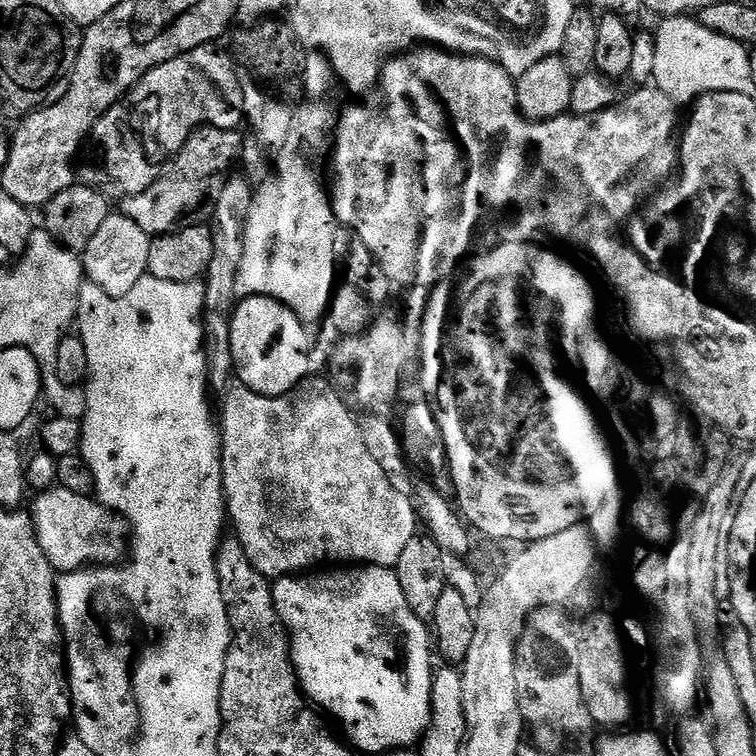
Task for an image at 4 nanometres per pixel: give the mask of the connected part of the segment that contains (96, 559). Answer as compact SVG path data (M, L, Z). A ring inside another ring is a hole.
M59 486L37 491L35 496L36 501L30 507L32 529L53 572L63 574L89 566L116 566L129 555L130 529L127 522L92 496L74 494Z

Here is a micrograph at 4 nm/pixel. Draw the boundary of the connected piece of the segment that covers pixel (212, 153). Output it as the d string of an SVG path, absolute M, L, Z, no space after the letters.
M201 126L193 132L184 149L176 153L167 161L166 167L157 175L156 180L149 188L141 192L132 192L125 195L123 215L134 222L134 226L142 226L142 230L150 237L165 236L179 228L189 228L195 224L208 224L212 217L218 194L225 182L229 180L232 167L237 167L242 156L242 136L235 128L214 128Z

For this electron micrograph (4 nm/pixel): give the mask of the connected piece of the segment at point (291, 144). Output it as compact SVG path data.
M304 104L293 111L290 134L276 153L268 175L255 185L252 193L252 205L246 218L244 253L236 278L237 297L265 296L276 300L303 322L325 319L338 284L338 266L333 258L334 217L330 200L325 185L323 188L316 177L315 166L304 153L304 144L314 143L318 132L326 125L329 127L333 118L334 112L332 116L331 110L324 104Z

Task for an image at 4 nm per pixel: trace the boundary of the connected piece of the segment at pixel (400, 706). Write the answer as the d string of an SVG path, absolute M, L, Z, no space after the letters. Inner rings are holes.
M366 564L352 566L347 570L332 571L336 572L330 573L329 576L312 576L316 574L282 576L272 584L274 607L276 613L280 615L280 623L283 624L284 631L288 634L292 646L292 665L296 667L296 676L300 679L300 686L303 688L304 694L317 709L323 710L333 721L336 719L344 727L343 735L347 737L351 747L355 748L357 753L392 752L395 748L408 748L411 744L412 747L419 745L432 717L432 678L434 675L432 652L434 656L434 644L430 639L429 625L410 610L406 597L402 594L402 587L395 567L383 568L377 564Z

